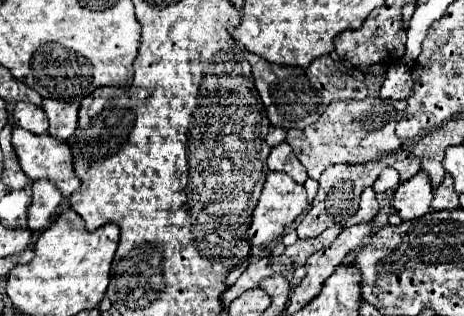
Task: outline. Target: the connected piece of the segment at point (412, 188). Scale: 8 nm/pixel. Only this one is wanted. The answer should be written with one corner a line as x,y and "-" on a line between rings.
419,171
415,177
411,177
409,181
397,187
395,197
393,197
393,207
403,221
409,221
409,219
417,219
429,213
431,199
433,199
431,179
427,173

